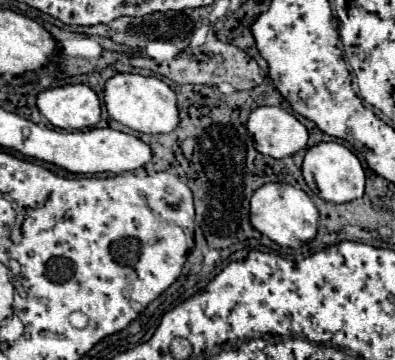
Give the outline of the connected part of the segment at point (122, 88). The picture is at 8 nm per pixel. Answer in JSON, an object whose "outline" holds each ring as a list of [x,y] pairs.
{"outline":[[[116,74],[104,86],[104,104],[108,114],[138,132],[146,134],[168,134],[178,126],[178,108],[176,94],[170,90],[166,82],[156,76],[140,76],[140,74]]]}

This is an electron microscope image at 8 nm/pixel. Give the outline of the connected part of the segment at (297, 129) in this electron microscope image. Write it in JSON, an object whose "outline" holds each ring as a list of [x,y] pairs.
{"outline":[[[276,106],[254,108],[248,116],[248,132],[254,138],[256,150],[272,158],[294,156],[308,142],[306,126]]]}

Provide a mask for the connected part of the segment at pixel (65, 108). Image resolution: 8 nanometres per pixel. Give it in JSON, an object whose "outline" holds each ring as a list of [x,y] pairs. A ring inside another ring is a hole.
{"outline":[[[66,84],[42,90],[36,96],[36,106],[52,126],[64,130],[92,128],[100,120],[100,100],[86,84]]]}

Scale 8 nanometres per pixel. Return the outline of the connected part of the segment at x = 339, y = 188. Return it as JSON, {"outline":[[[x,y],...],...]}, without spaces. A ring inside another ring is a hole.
{"outline":[[[320,142],[312,148],[308,148],[304,162],[302,162],[302,174],[306,184],[314,190],[314,184],[318,188],[318,196],[334,202],[334,204],[344,204],[360,198],[364,194],[364,168],[360,160],[340,142]]]}

